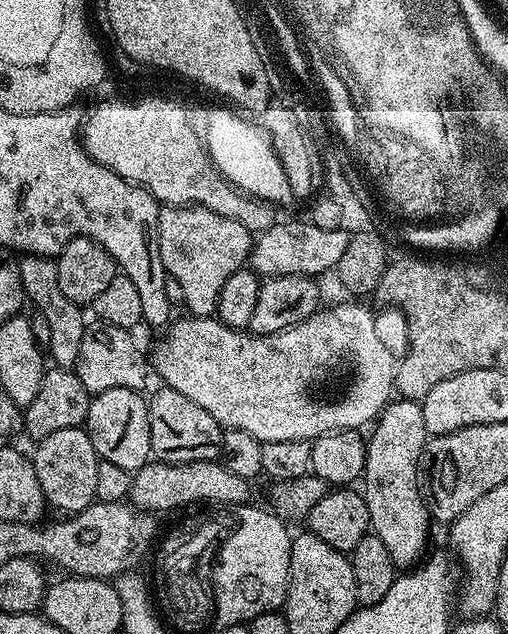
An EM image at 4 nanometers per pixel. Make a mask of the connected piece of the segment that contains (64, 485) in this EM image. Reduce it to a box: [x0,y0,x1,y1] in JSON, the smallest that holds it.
[33,427,101,513]

